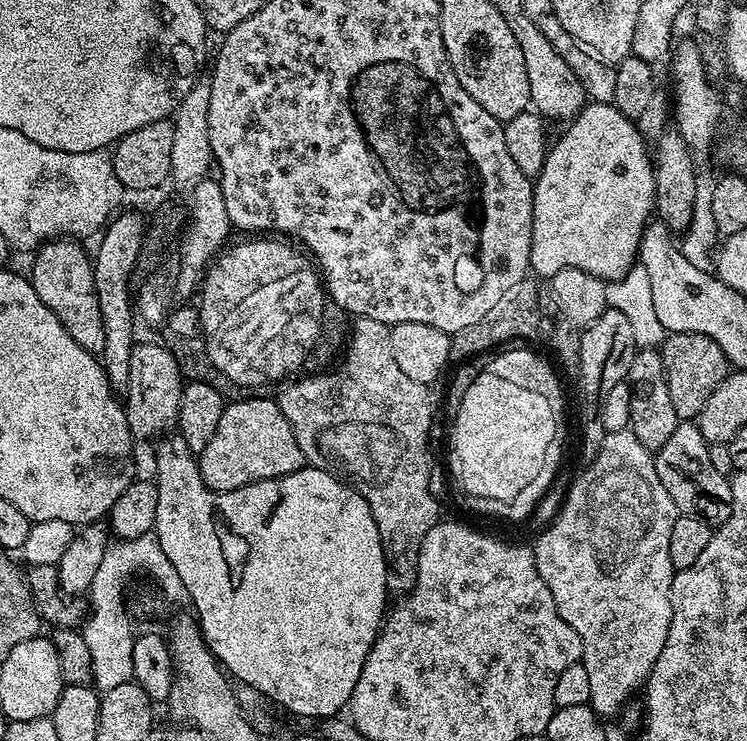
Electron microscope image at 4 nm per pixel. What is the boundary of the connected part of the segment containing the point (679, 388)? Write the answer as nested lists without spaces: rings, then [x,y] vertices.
[[[673,332],[665,335],[660,353],[666,386],[670,386],[670,402],[674,402],[674,414],[681,421],[695,421],[702,406],[706,406],[706,398],[714,394],[730,371],[726,354],[722,354],[722,346],[718,346],[714,338],[706,338],[706,334]]]

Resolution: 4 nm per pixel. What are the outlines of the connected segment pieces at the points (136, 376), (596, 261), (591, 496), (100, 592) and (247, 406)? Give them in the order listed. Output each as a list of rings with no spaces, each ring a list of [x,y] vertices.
[[[135,343],[130,354],[129,381],[124,393],[127,425],[135,439],[153,439],[175,425],[178,406],[181,404],[181,390],[184,377],[180,367],[162,344]]]
[[[585,103],[584,109],[577,116],[573,116],[565,128],[568,129],[557,140],[555,137],[554,143],[549,147],[546,162],[542,166],[539,176],[535,177],[534,180],[532,190],[532,249],[530,250],[531,271],[537,277],[550,278],[554,274],[558,274],[558,270],[577,268],[578,270],[586,270],[586,274],[594,274],[598,279],[605,282],[618,280],[626,275],[632,266],[637,263],[640,239],[644,237],[644,230],[654,216],[656,207],[656,170],[653,157],[650,155],[649,145],[646,143],[640,129],[637,128],[637,121],[632,120],[622,110],[618,110],[615,103]]]
[[[628,428],[604,432],[598,454],[587,461],[584,473],[576,476],[555,520],[539,533],[534,543],[538,574],[550,586],[558,614],[582,638],[582,662],[590,678],[590,706],[597,716],[619,717],[632,691],[643,685],[652,673],[672,621],[672,577],[670,562],[670,530],[678,515],[676,503],[666,494],[653,453]]]
[[[154,534],[113,543],[102,558],[98,571],[94,573],[94,582],[90,582],[86,593],[86,604],[90,611],[82,625],[82,633],[87,649],[90,650],[93,667],[91,683],[97,692],[103,694],[114,690],[114,686],[122,686],[132,680],[134,670],[134,621],[126,607],[126,593],[129,591],[128,579],[139,570],[140,564],[148,564],[148,568],[156,576],[175,577],[176,571],[166,558],[166,553]]]
[[[236,400],[227,405],[218,422],[218,430],[214,438],[210,438],[206,450],[198,454],[200,479],[205,486],[215,492],[233,492],[247,484],[259,480],[276,480],[291,472],[305,467],[306,461],[302,454],[302,446],[298,446],[298,438],[294,438],[292,424],[284,417],[279,403],[272,400]]]

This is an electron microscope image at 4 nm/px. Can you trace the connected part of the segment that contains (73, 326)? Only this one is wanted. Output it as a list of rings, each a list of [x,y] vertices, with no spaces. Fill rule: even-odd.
[[[57,238],[41,244],[31,257],[30,279],[34,294],[38,294],[38,298],[42,298],[42,302],[46,302],[48,309],[56,315],[58,322],[66,326],[66,334],[70,334],[82,350],[100,354],[106,346],[106,326],[98,306],[98,294],[94,290],[92,256],[84,253],[80,244],[83,243],[72,238]]]

